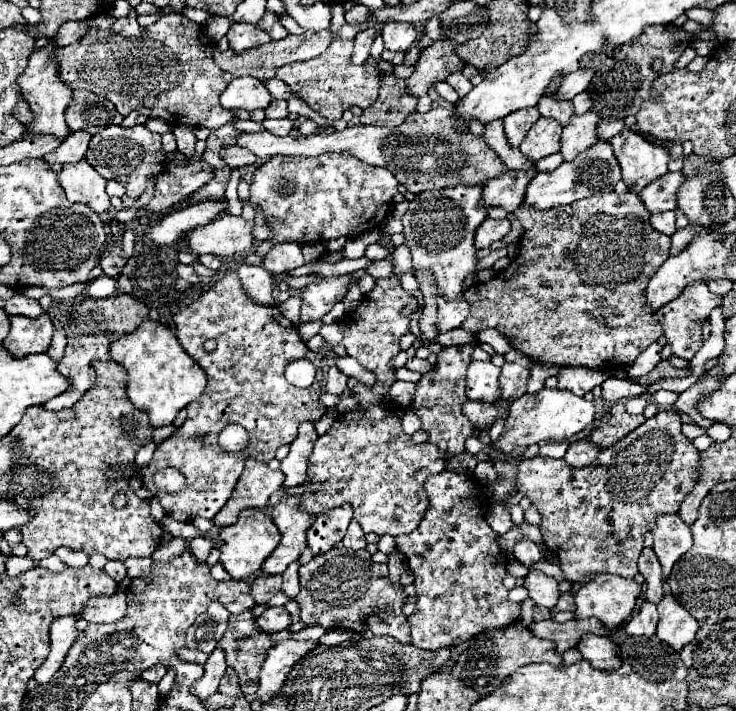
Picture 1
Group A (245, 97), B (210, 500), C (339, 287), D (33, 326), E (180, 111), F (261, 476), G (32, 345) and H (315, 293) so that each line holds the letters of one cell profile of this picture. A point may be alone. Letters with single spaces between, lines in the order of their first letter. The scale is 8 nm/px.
A
B
C H
D G
E
F

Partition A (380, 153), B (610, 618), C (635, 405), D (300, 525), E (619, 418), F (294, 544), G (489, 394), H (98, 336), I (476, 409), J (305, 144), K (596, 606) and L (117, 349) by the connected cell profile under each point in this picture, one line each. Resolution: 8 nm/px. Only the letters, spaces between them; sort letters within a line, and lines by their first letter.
A J
B K
C
D F
E
G
H
I
L

